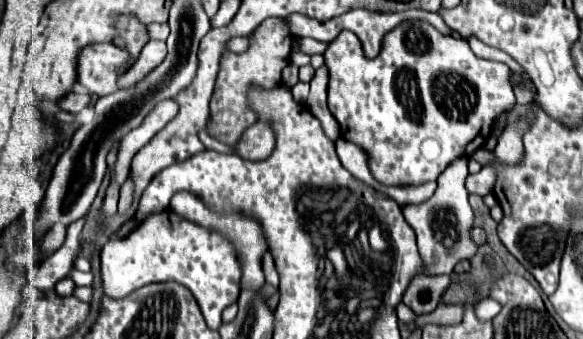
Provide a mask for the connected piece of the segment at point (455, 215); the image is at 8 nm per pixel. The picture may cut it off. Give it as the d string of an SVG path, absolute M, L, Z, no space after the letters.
M458 158L448 166L446 172L438 178L438 188L432 198L422 204L402 206L402 214L406 222L412 226L418 238L420 256L428 268L428 274L452 274L458 260L472 258L476 254L476 244L470 240L472 230L472 208L468 204L468 192L464 188L464 180L468 176L468 158Z

